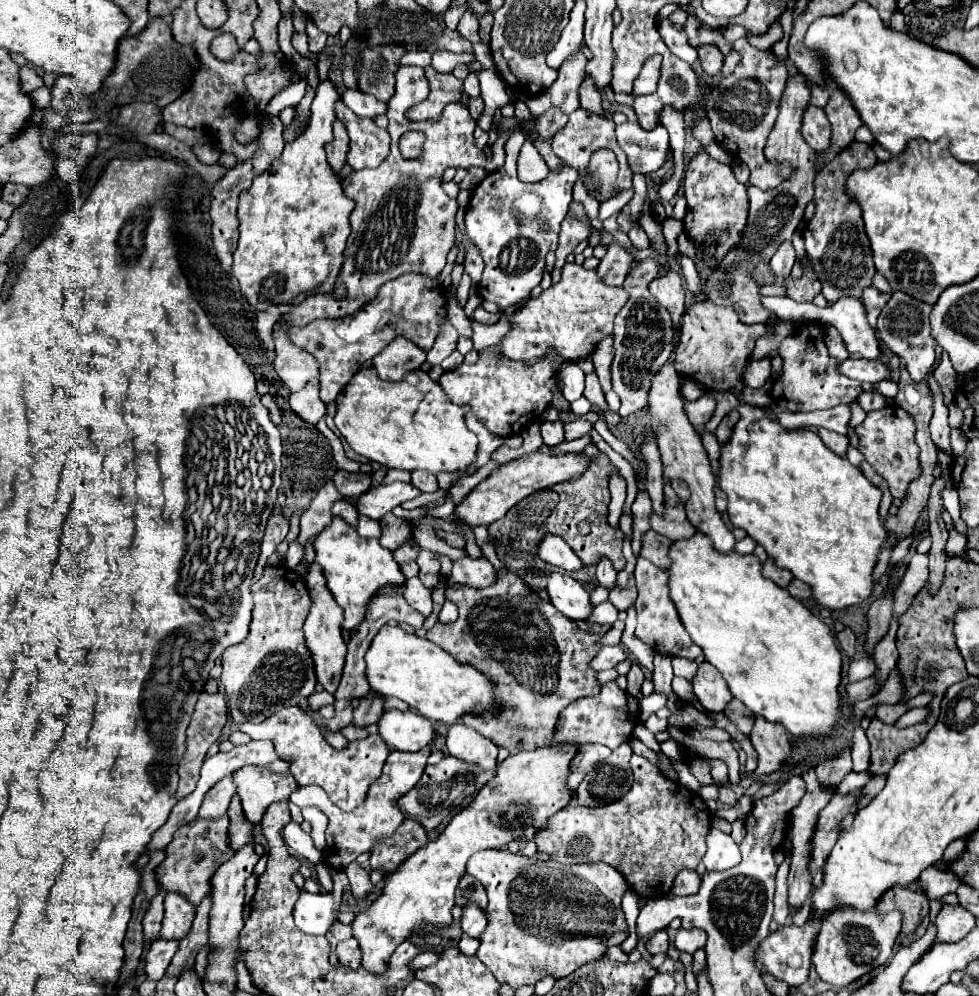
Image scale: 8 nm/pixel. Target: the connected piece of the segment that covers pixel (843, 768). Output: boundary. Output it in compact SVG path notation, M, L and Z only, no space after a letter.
M847 746L839 750L837 756L827 758L823 764L819 764L815 772L819 782L823 782L823 786L839 786L843 776L851 772L851 748Z

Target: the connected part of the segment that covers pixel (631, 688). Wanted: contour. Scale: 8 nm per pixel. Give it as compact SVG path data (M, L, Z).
M633 664L631 670L629 670L629 674L627 674L627 692L629 692L633 698L637 698L637 700L643 698L643 694L641 694L643 680L645 680L645 678L643 678L641 668L639 668L637 664Z

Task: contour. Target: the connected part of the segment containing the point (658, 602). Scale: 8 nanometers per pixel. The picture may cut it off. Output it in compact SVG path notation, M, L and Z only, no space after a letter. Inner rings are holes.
M637 558L637 566L635 566L635 586L637 586L637 600L635 600L635 608L637 608L637 630L635 636L639 640L643 640L645 644L649 644L651 648L657 648L669 656L681 656L681 658L689 658L695 660L697 656L701 656L701 648L689 638L689 634L685 632L683 624L679 622L677 610L667 594L667 574L665 570L657 568L655 564Z

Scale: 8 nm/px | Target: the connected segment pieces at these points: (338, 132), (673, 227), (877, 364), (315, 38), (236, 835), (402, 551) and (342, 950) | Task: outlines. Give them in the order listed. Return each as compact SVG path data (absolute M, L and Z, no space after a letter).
M337 120L335 122L335 140L331 144L327 144L327 160L337 176L341 174L341 168L347 162L347 152L349 152L349 136L347 136L345 126Z
M665 218L661 223L662 233L667 244L667 262L659 266L663 272L670 270L670 262L675 260L678 250L678 237L684 231L683 222L674 218Z
M847 358L845 362L839 364L839 372L859 382L879 382L883 378L889 378L889 368L883 364L881 358L877 360Z
M307 22L307 36L309 36L309 46L311 46L311 50L313 50L315 54L325 48L325 44L327 44L327 34L325 34L323 30L319 30L319 28L315 28L313 22Z
M235 794L233 800L231 800L231 806L227 810L227 816L229 816L229 830L227 830L227 836L229 836L229 848L231 850L239 850L243 844L247 844L247 840L253 836L253 824L249 824L245 818L243 818L243 810L241 810L241 800L239 796Z
M407 538L397 550L395 550L395 560L397 562L413 562L417 560L421 552L421 546L415 542L415 538Z
M345 940L337 946L337 956L339 956L339 962L347 968L353 968L357 970L361 966L361 948L357 946L355 940Z

